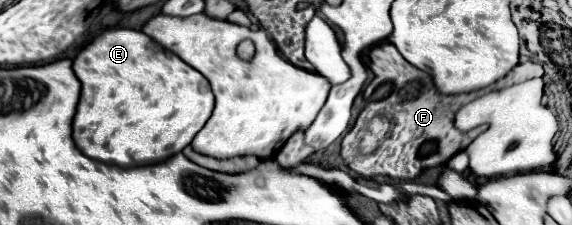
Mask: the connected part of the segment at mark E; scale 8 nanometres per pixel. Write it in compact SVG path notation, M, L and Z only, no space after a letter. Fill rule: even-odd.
M112 28L74 58L82 94L74 116L74 142L82 154L116 166L142 166L182 152L214 108L208 80L140 30Z

